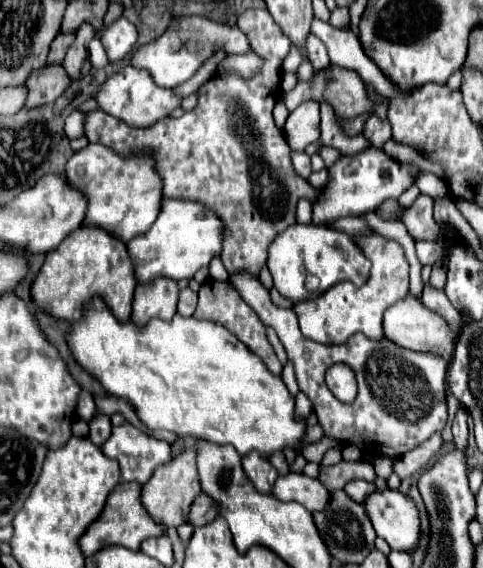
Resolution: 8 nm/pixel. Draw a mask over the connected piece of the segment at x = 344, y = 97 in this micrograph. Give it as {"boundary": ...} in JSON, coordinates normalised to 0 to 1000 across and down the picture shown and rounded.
{"boundary":[[[683,114],[683,118],[675,118],[675,121],[663,121],[650,139],[617,146],[605,160],[596,160],[596,164],[584,167],[584,178],[588,178],[588,185],[596,188],[596,195],[609,195],[625,178],[634,178],[634,174],[654,174],[654,178],[663,178],[667,171],[692,188],[692,195],[696,195],[700,202],[708,202],[708,206],[716,206],[716,210],[733,210],[733,206],[749,202],[754,195],[766,195],[766,188],[770,188],[770,181],[766,181],[762,171],[758,171],[754,146],[749,146],[745,132],[733,129],[729,121],[712,121],[712,118],[700,118],[700,114]]]}

